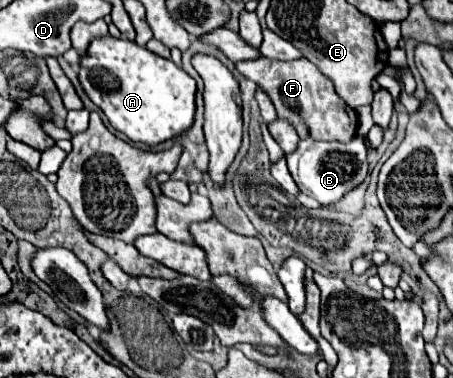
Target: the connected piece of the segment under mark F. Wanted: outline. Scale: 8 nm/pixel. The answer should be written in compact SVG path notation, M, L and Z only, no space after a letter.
M305 57L295 61L251 59L237 61L237 71L255 81L273 101L277 115L293 125L299 137L313 137L317 141L349 143L357 131L357 113L337 95L333 83Z

